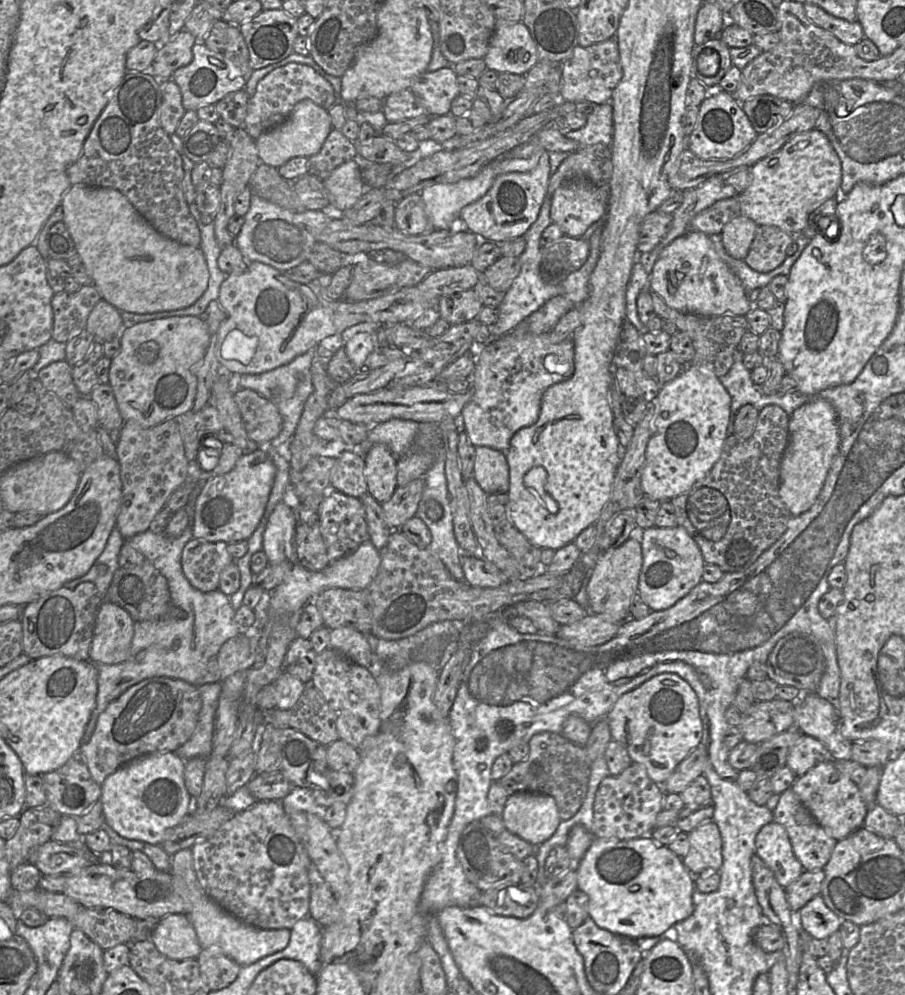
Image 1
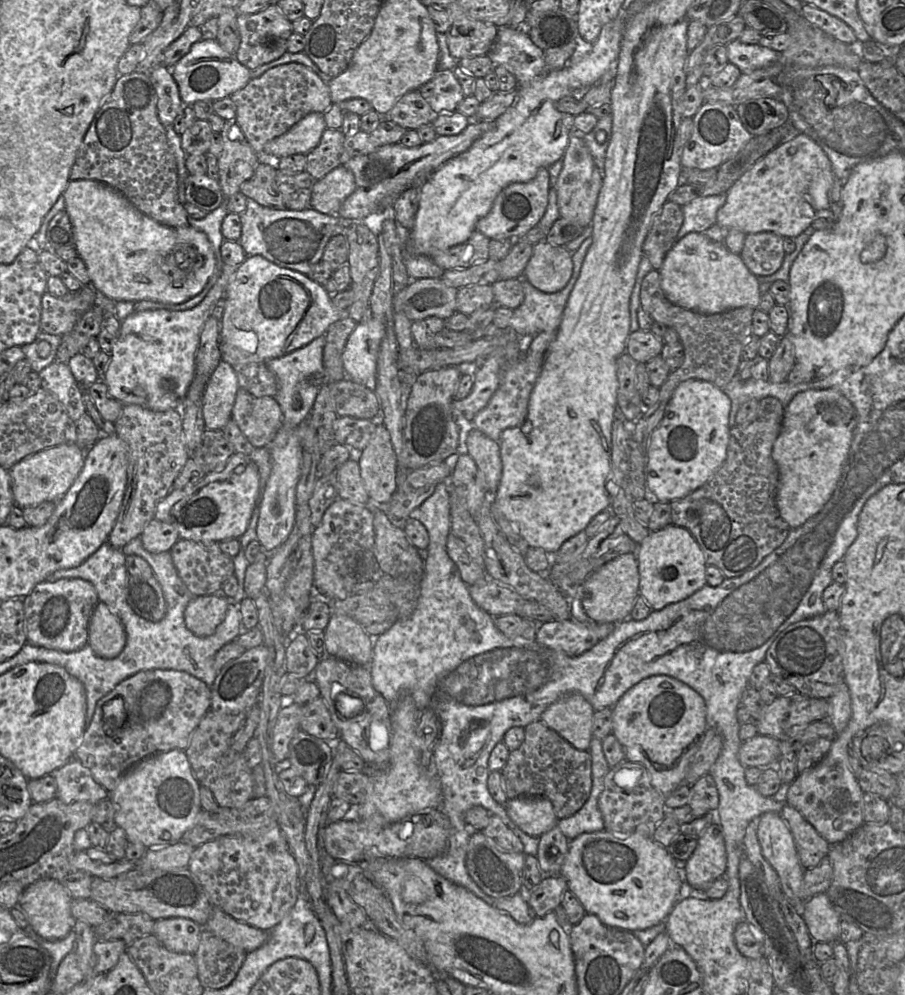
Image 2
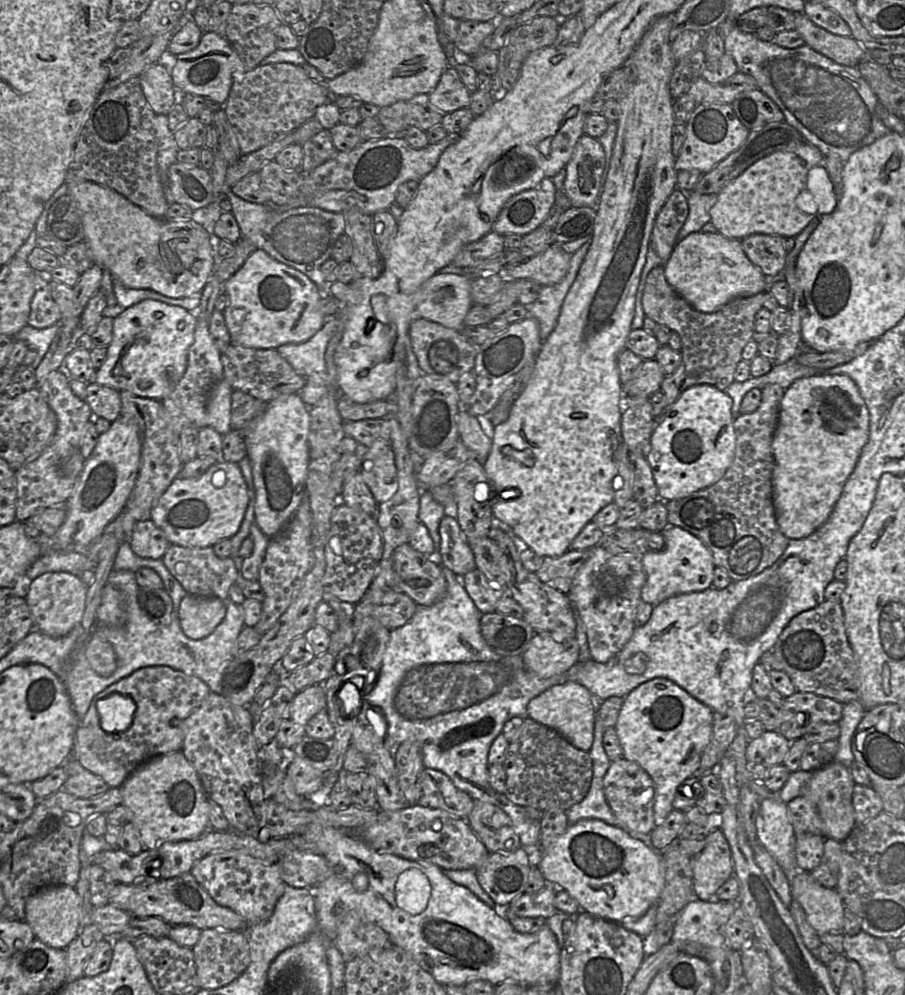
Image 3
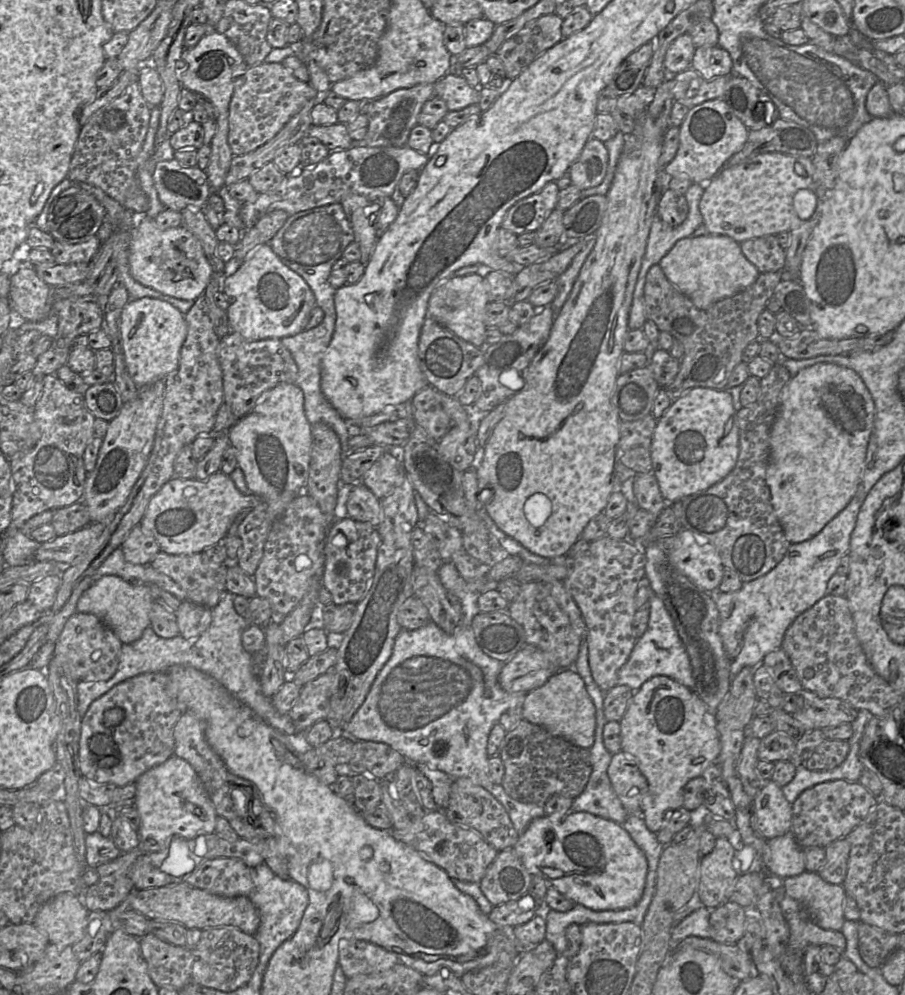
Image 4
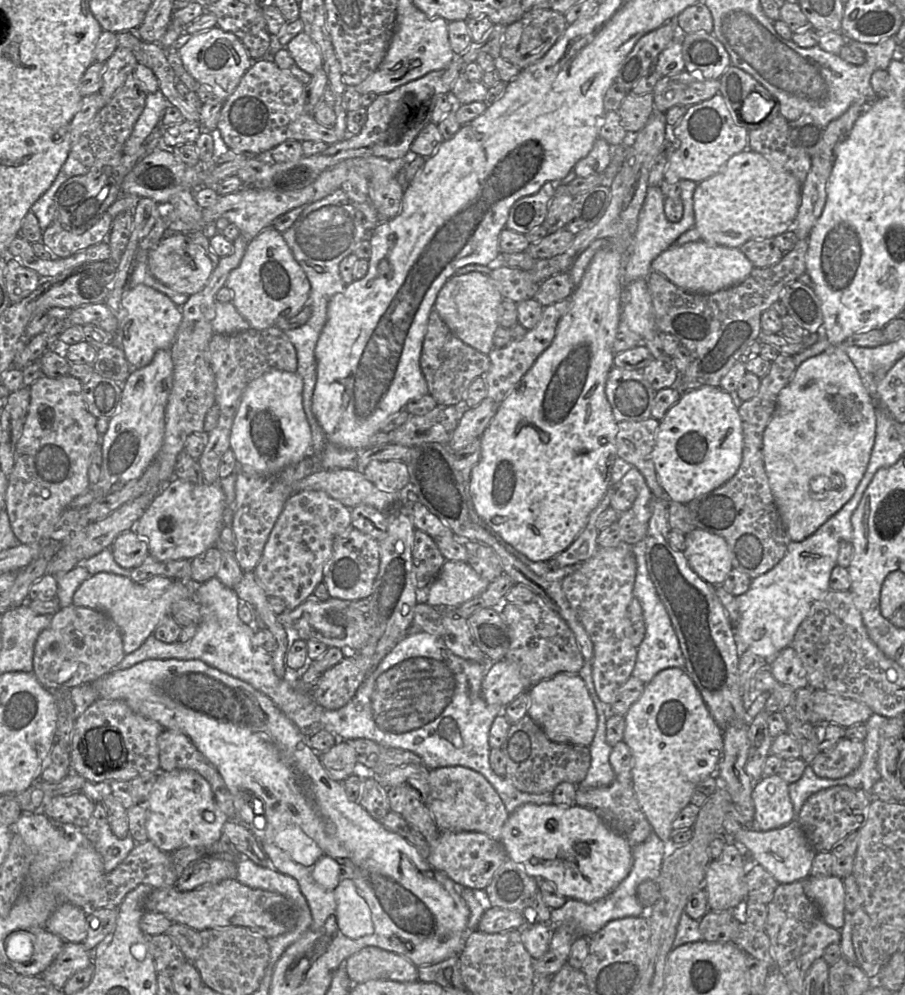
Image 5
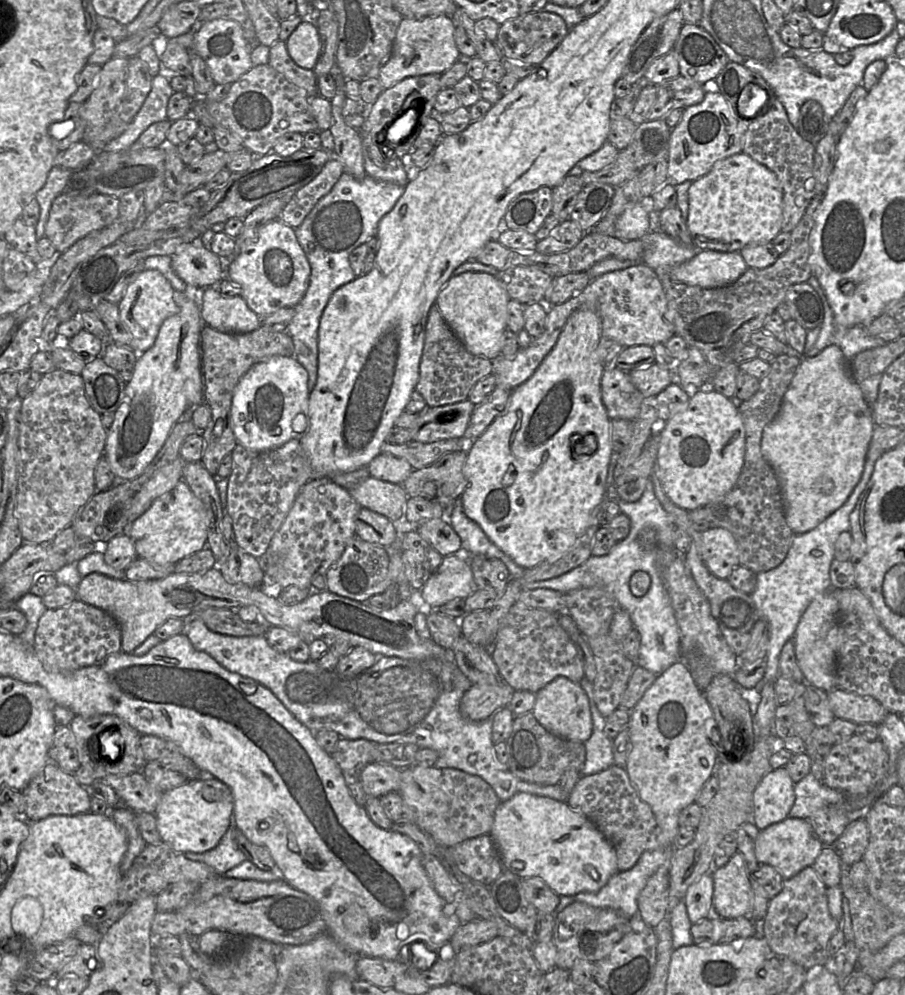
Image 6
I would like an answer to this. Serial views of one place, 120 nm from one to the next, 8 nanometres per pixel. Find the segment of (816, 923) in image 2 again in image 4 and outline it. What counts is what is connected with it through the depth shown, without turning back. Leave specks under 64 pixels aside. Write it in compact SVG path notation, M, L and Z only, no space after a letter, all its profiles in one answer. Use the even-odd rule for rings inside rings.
M804 871L782 881L787 895L802 903L823 929L841 931L846 892L843 885L830 884L816 872Z

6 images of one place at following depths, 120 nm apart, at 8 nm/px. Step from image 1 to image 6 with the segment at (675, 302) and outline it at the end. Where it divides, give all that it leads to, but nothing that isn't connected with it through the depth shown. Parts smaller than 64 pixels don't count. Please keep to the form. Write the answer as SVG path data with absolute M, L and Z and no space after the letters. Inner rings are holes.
M702 250L694 258L673 267L673 281L702 288L716 288L734 283L746 270L740 252Z

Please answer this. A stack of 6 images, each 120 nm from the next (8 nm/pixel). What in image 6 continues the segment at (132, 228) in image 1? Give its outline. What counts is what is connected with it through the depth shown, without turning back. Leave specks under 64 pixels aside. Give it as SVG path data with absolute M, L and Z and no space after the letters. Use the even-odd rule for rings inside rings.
M200 240L181 244L170 257L173 271L188 287L216 287L223 279L222 259L204 247Z

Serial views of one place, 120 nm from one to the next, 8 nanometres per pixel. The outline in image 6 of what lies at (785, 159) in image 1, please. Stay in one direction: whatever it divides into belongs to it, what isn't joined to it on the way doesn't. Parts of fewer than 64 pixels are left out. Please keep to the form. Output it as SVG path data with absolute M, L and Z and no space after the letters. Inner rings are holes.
M744 152L718 160L706 175L693 181L688 190L689 213L686 223L694 246L700 251L739 252L750 244L772 242L781 232L782 201L782 186L775 173L766 166Z

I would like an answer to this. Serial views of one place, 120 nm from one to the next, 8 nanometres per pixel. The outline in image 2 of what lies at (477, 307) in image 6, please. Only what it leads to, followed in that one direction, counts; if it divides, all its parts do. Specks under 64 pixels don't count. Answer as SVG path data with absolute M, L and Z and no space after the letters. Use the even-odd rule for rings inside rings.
M440 278L411 280L402 291L393 295L393 309L405 314L412 322L431 316L445 320L457 312L457 292L457 288L446 285Z

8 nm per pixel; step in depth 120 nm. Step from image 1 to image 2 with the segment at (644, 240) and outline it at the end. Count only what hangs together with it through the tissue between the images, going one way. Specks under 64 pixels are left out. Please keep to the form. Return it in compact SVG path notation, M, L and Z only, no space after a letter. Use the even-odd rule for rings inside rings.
M670 200L653 217L643 243L643 254L654 269L659 271L662 267L666 254L676 242L683 220L682 207Z

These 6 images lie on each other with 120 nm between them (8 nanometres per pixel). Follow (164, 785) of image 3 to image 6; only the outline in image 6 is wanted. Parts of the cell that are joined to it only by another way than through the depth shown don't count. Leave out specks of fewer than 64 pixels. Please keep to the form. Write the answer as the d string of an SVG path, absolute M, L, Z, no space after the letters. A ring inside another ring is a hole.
M209 776L187 781L162 793L155 816L163 843L177 852L206 852L215 848L230 827L234 798L230 788Z

